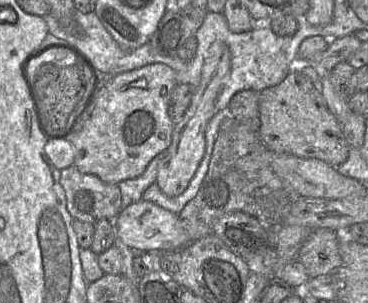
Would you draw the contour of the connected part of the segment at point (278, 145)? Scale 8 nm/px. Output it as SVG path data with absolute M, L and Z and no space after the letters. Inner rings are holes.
M292 70L280 84L259 92L259 117L261 125L257 134L274 152L299 158L318 159L335 169L349 157L350 147L343 135L342 126L329 110L322 93L314 87L307 76L298 70Z

